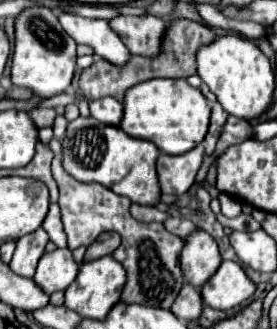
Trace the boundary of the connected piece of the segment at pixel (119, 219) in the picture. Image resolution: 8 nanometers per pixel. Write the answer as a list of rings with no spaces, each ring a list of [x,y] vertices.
[[[52,160],[52,176],[60,190],[60,212],[62,224],[68,234],[68,248],[74,250],[78,246],[90,246],[94,242],[94,228],[98,232],[114,230],[122,236],[120,248],[114,250],[114,260],[118,260],[126,270],[126,286],[122,290],[122,302],[126,304],[142,304],[156,308],[170,308],[184,284],[180,270],[180,254],[184,248],[184,240],[170,234],[164,224],[146,224],[138,222],[130,216],[130,200],[114,194],[102,184],[96,182],[80,182],[64,172],[62,160]]]

